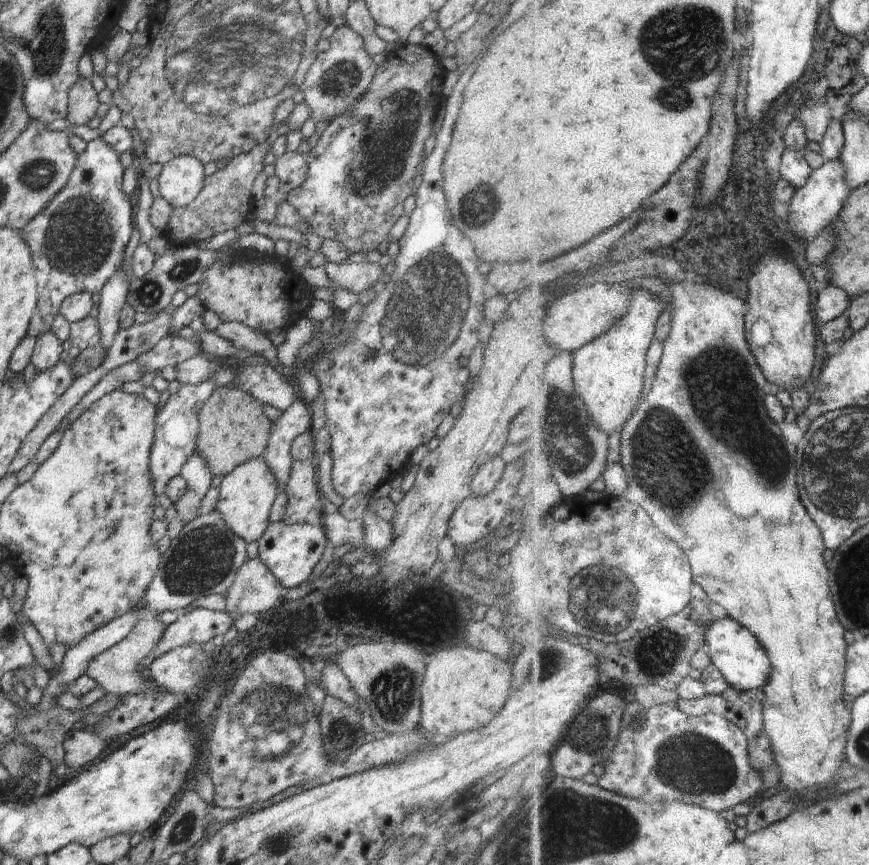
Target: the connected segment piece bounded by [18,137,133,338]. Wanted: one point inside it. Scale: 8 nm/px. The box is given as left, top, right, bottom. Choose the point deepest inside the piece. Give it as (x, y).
(78, 242)

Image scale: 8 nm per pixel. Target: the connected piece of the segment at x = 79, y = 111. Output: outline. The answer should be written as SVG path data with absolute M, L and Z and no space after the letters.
M79 77L69 91L67 118L73 125L86 125L99 107L98 94L90 79Z

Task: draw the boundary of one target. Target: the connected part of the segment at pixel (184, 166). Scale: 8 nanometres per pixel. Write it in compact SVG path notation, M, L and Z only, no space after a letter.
M181 155L163 167L158 178L160 197L172 208L186 207L195 201L206 178L203 162L191 155Z

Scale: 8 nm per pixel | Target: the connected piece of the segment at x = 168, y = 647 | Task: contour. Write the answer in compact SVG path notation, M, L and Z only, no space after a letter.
M196 608L187 614L180 613L178 620L166 626L162 639L150 652L149 660L175 650L177 647L200 642L205 644L218 635L227 636L233 619L226 613Z

